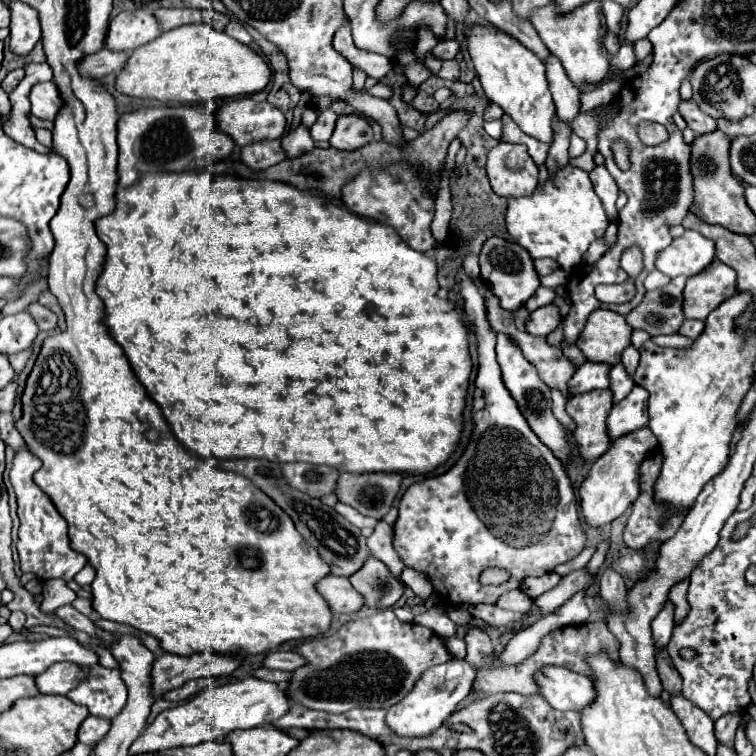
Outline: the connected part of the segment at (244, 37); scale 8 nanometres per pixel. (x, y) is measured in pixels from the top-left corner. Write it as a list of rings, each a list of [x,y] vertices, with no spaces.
[[[230,21],[230,23],[228,23],[228,27],[226,27],[226,35],[238,39],[238,41],[244,43],[244,45],[250,45],[250,43],[252,43],[250,33],[248,33],[248,31],[244,29],[244,25],[238,23],[238,21]]]

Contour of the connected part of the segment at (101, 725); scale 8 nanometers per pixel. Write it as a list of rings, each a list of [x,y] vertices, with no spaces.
[[[88,715],[80,729],[78,729],[78,741],[84,743],[84,745],[96,745],[106,733],[108,733],[108,725],[110,721],[108,719],[100,719],[100,717],[94,717],[94,715]]]

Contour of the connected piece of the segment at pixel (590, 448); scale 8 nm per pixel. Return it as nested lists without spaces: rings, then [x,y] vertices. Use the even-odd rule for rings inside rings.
[[[610,389],[590,391],[566,401],[566,413],[576,423],[576,431],[572,431],[572,439],[576,435],[576,447],[582,459],[596,461],[610,447],[606,435],[606,417],[610,409],[612,409]]]

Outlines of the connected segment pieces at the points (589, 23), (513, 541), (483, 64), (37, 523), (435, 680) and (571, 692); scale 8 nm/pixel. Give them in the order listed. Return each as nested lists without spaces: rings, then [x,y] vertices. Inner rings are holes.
[[[552,1],[536,9],[536,13],[532,13],[530,23],[538,31],[544,45],[562,61],[568,77],[576,87],[588,87],[608,77],[610,63],[608,63],[608,51],[604,49],[604,41],[602,41],[606,33],[606,25],[600,19],[602,19],[602,11],[598,1],[580,5],[580,9],[574,9],[572,13],[568,13],[568,17],[556,17],[556,5],[552,5]]]
[[[464,267],[456,271],[454,279],[464,299],[466,319],[470,321],[478,341],[478,373],[474,383],[478,389],[482,389],[486,405],[472,417],[474,429],[460,459],[438,477],[426,477],[412,483],[402,495],[398,507],[400,515],[394,523],[394,549],[398,551],[404,565],[430,575],[434,589],[444,601],[452,605],[458,605],[462,601],[496,603],[496,599],[504,591],[516,589],[522,577],[544,575],[552,567],[576,557],[584,549],[586,535],[580,527],[576,497],[560,459],[554,457],[554,453],[536,437],[536,433],[532,433],[532,429],[528,429],[524,415],[516,407],[516,401],[512,401],[512,395],[502,381],[502,373],[494,353],[496,333],[490,329],[484,297],[480,295],[476,283],[468,277]],[[488,567],[500,567],[508,571],[510,579],[500,585],[480,585],[478,577]]]
[[[474,23],[464,29],[464,39],[486,97],[492,103],[500,105],[504,113],[508,113],[524,133],[536,137],[538,141],[552,143],[552,117],[556,109],[548,91],[544,63],[528,47],[520,45],[520,41],[516,41],[512,35],[492,25]]]
[[[24,447],[22,451],[16,453],[10,471],[10,483],[18,499],[18,517],[20,517],[18,543],[16,543],[16,551],[20,555],[20,569],[22,573],[34,573],[36,579],[40,581],[48,579],[70,581],[86,565],[86,557],[72,551],[64,517],[56,513],[56,507],[52,505],[52,501],[48,501],[48,495],[34,483],[32,475],[40,469],[40,465],[42,463],[38,461],[38,457],[34,457],[28,451],[28,447]]]
[[[448,659],[446,663],[430,667],[424,673],[424,677],[416,681],[410,693],[400,703],[388,709],[388,715],[386,715],[388,727],[394,733],[406,735],[406,737],[430,735],[452,715],[458,703],[470,695],[474,679],[476,679],[476,667],[468,665],[466,659]]]
[[[544,667],[536,673],[540,695],[558,711],[582,711],[594,701],[594,687],[586,675],[564,667]]]

